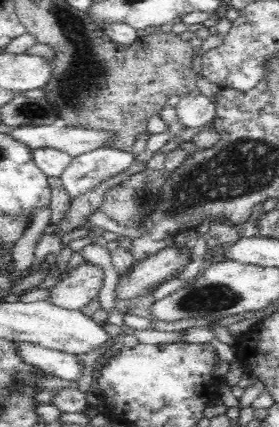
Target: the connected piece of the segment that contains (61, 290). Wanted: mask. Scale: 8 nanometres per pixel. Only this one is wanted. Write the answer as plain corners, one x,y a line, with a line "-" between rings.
85,264
78,266
74,270
70,270
68,276
64,276
60,284
56,284
51,290
52,304
62,306
68,310
82,309
92,299
98,297
98,294
103,286
104,272
100,267
93,268
91,264

